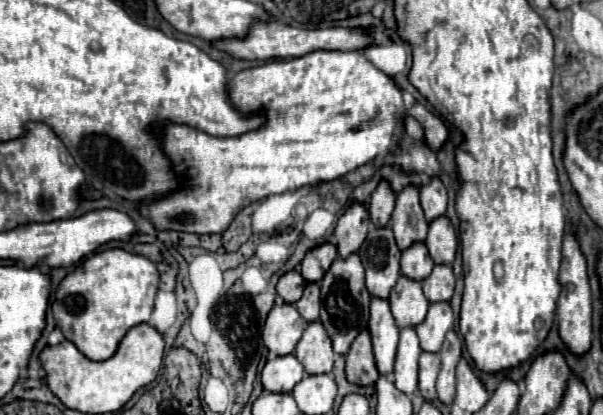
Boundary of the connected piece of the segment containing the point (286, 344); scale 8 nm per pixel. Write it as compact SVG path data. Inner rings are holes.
M294 304L274 306L268 314L268 320L262 332L264 346L276 356L292 354L306 326L308 326L306 320L298 314Z

